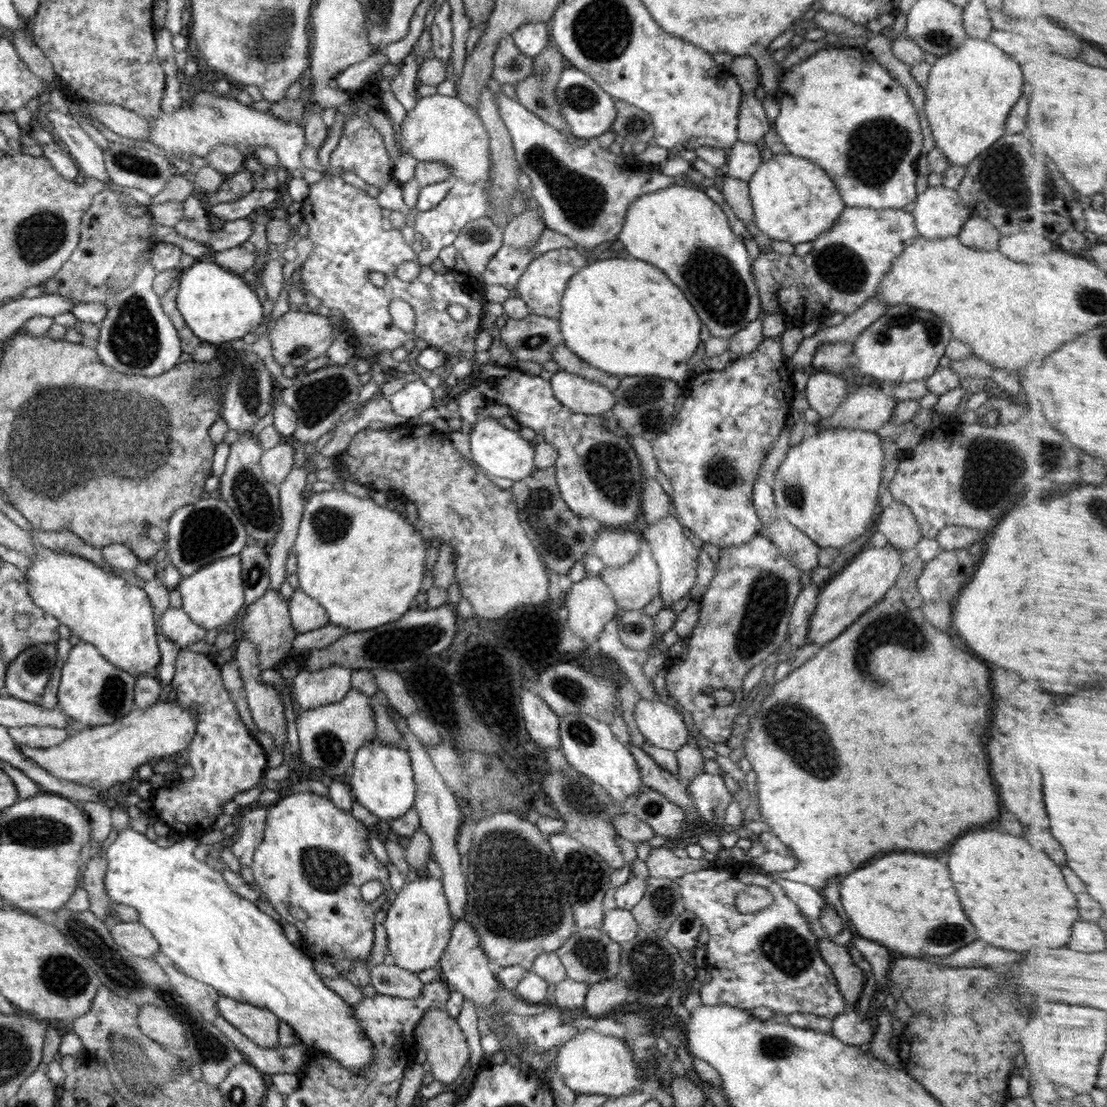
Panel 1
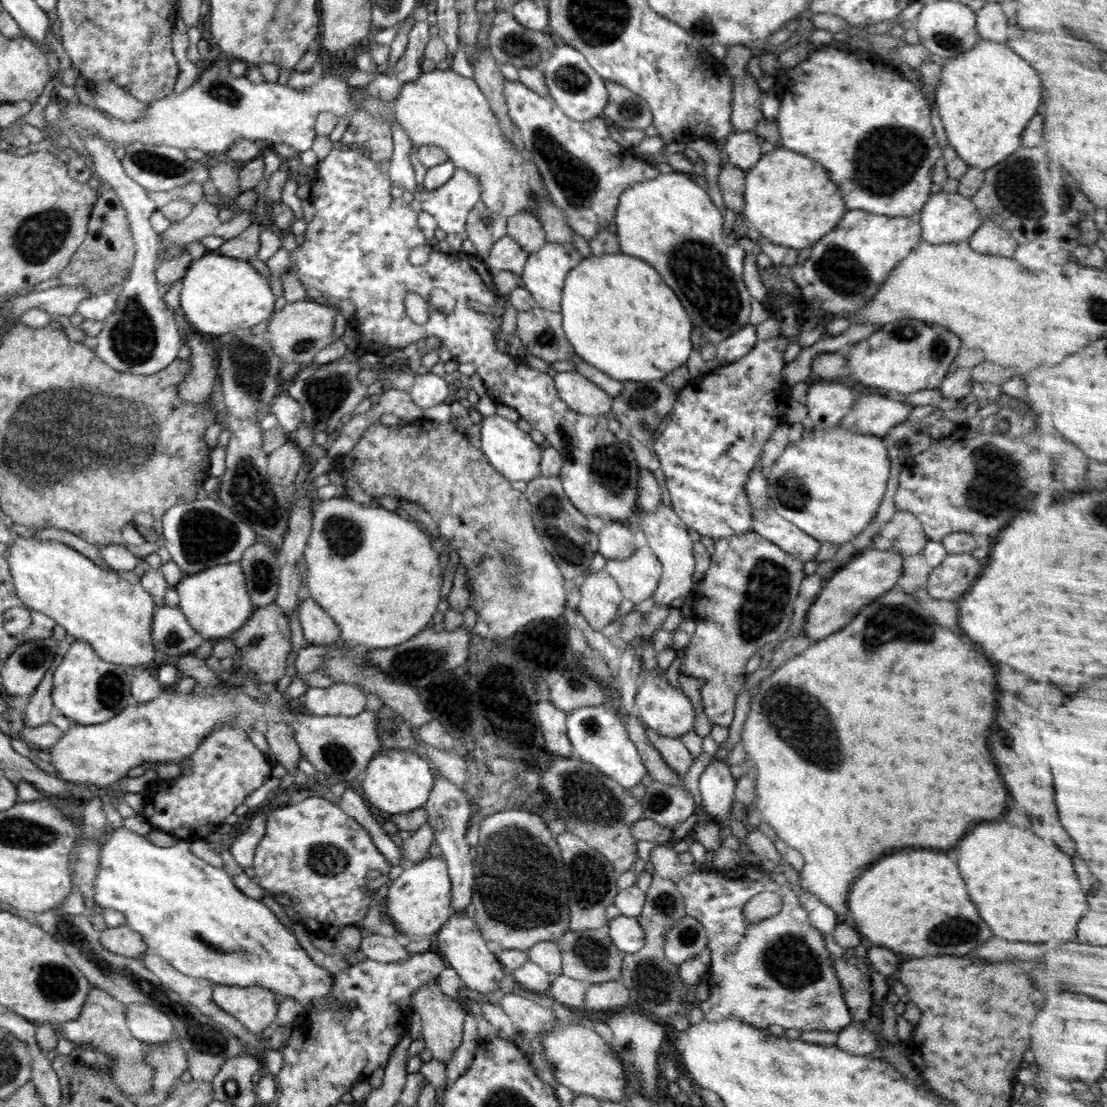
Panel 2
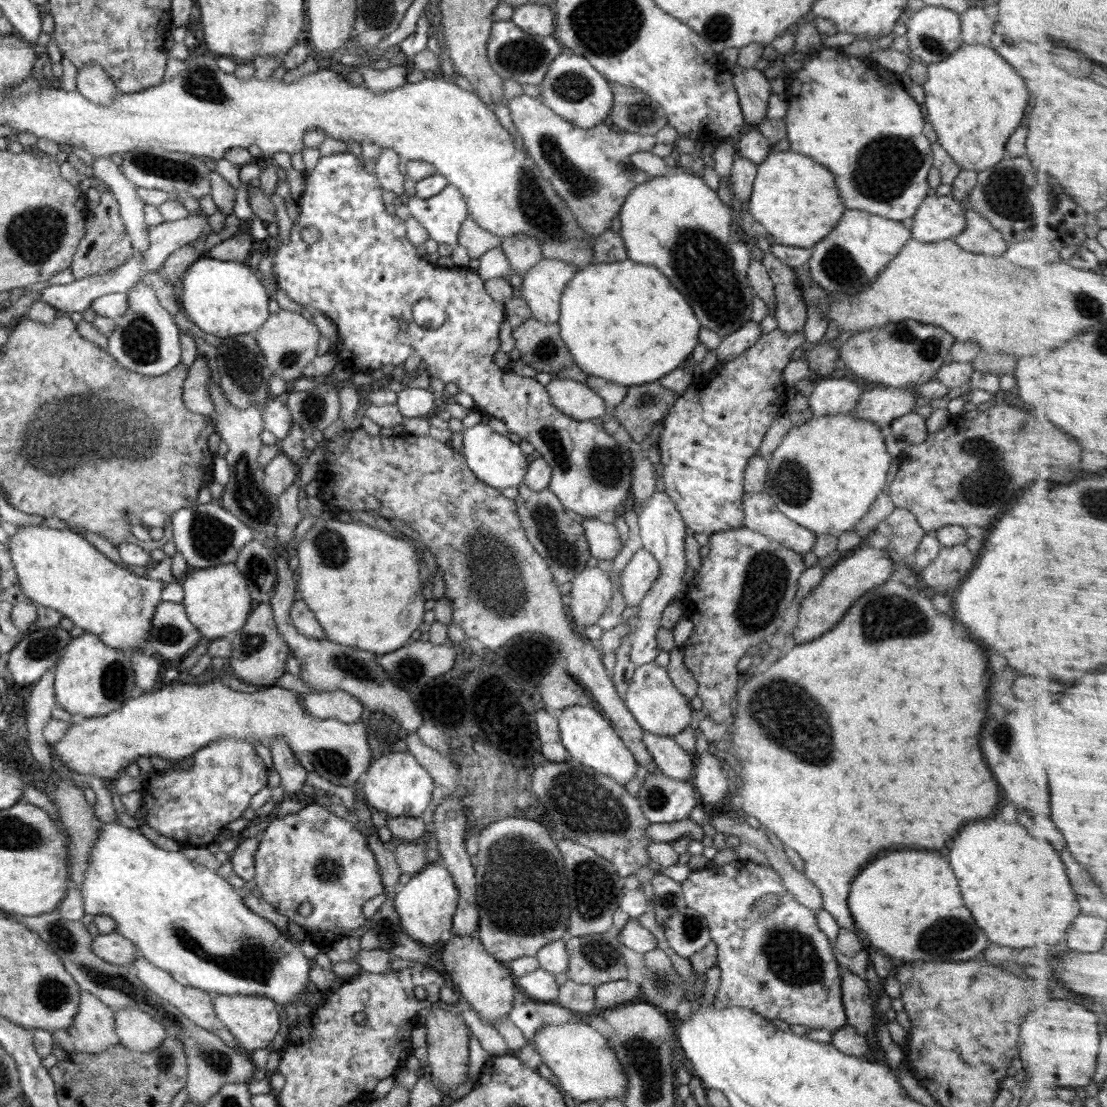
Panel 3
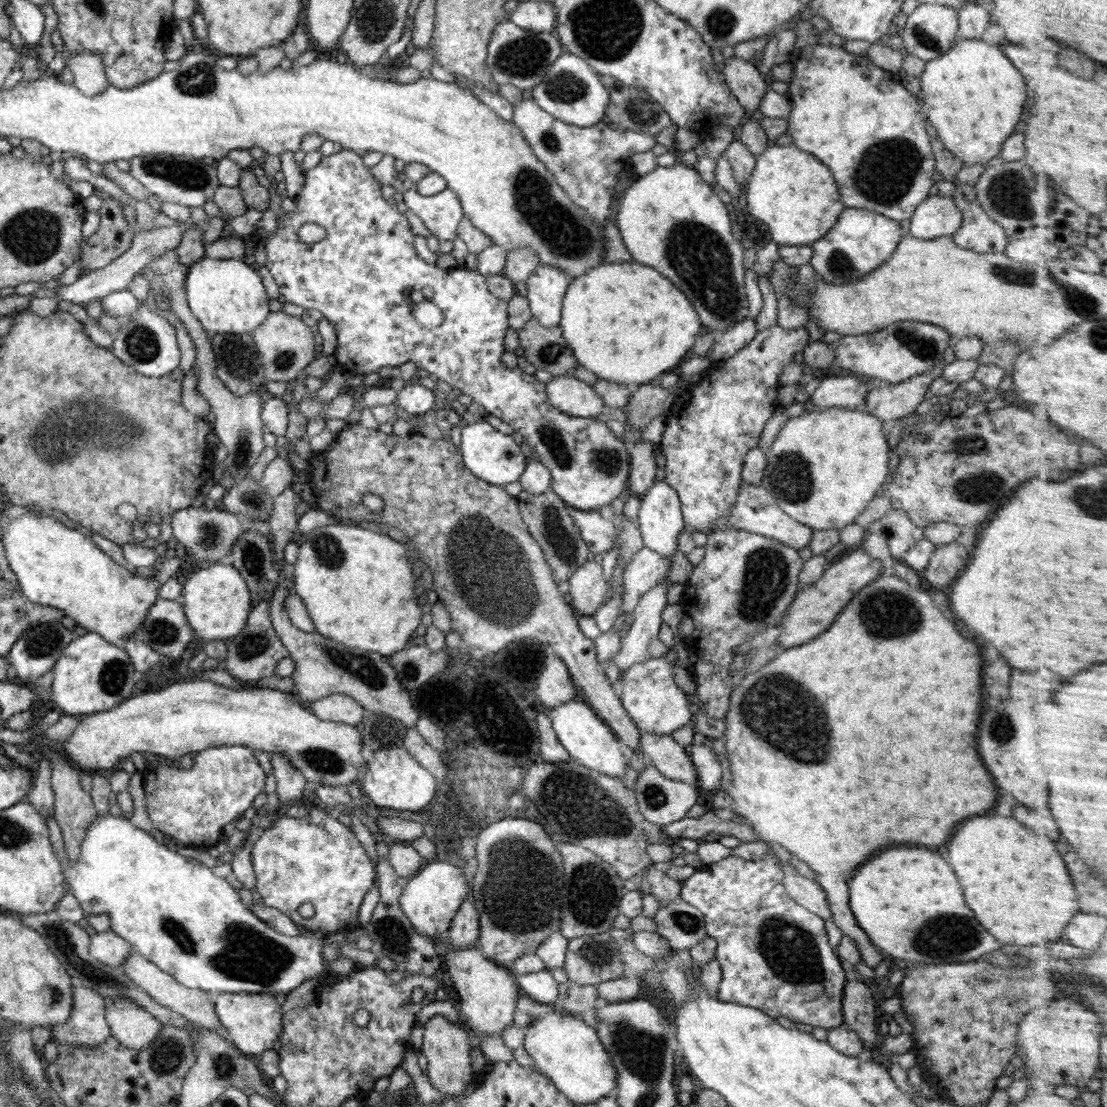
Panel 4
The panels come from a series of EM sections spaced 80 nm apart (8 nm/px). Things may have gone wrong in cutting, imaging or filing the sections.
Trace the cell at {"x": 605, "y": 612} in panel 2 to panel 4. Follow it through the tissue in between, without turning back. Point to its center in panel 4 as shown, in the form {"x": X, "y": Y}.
{"x": 589, "y": 586}

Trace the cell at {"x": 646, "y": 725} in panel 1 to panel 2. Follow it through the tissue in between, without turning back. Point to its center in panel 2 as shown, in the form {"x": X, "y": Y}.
{"x": 665, "y": 709}

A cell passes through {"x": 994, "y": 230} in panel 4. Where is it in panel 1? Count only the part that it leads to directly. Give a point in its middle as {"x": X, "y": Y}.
{"x": 978, "y": 234}

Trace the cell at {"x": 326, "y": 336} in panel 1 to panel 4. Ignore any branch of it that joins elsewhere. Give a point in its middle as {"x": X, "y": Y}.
{"x": 286, "y": 345}

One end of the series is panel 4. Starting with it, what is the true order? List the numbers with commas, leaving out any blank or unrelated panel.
4, 3, 2, 1

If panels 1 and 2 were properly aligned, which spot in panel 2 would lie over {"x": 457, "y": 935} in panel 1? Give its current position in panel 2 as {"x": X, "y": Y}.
{"x": 458, "y": 914}

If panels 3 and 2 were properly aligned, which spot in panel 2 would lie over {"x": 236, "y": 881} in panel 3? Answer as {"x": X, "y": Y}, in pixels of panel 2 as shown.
{"x": 236, "y": 873}

